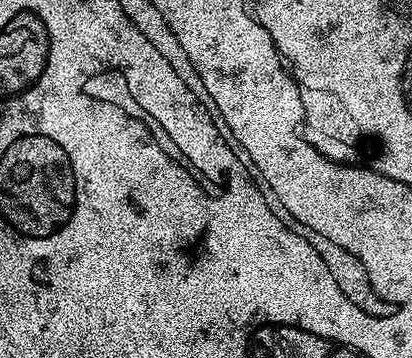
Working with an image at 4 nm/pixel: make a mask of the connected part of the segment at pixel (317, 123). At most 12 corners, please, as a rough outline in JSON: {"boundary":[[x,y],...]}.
{"boundary":[[297,79],[306,141],[331,161],[377,172],[380,137],[339,93]]}

